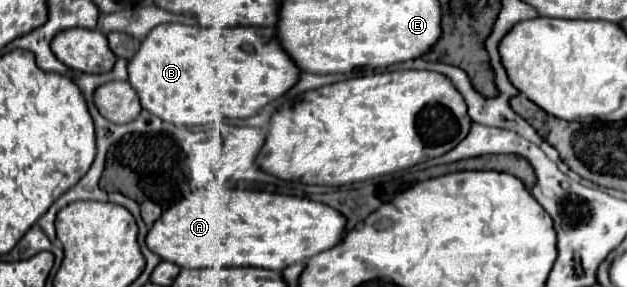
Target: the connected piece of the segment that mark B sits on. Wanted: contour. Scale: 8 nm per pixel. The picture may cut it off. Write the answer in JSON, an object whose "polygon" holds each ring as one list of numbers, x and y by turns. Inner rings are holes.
{"polygon":[[163,23,149,31,139,51,127,65,129,83,137,91,141,107,173,125,207,125,217,117,253,117,269,101,281,97,299,79,299,67,281,49,277,31,271,27,199,27]]}

